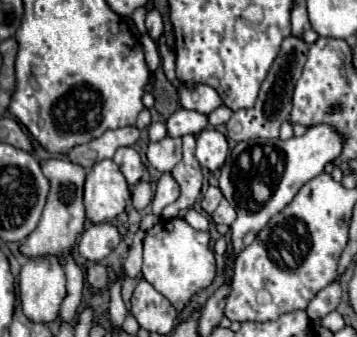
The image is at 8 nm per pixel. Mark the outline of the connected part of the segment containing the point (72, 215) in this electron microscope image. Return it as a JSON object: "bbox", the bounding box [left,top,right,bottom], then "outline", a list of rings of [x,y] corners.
{"bbox":[20,159,86,263],"outline":[[[48,159],[42,163],[42,171],[50,181],[48,201],[46,201],[46,207],[42,211],[38,227],[20,243],[20,253],[24,257],[30,257],[30,259],[54,255],[60,259],[60,263],[64,263],[64,259],[62,259],[64,251],[74,249],[76,239],[82,233],[84,221],[86,221],[84,201],[82,201],[86,171],[84,171],[84,167],[80,167],[68,159]]]}

